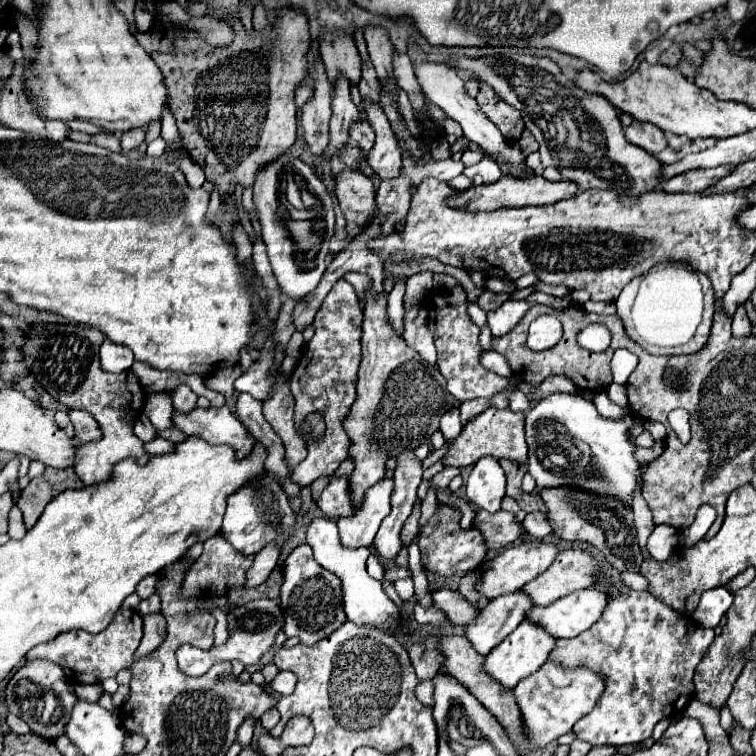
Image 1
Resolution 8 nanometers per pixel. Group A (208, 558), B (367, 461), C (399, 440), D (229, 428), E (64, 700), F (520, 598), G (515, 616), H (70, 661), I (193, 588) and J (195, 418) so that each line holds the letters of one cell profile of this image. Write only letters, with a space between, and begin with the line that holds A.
A I
B C
D J
E
F G
H

